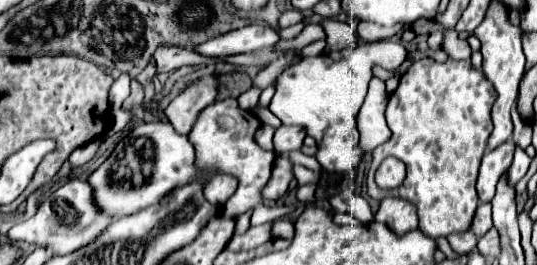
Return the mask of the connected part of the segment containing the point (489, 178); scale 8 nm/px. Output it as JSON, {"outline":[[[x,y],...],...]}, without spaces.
{"outline":[[[503,143],[491,151],[485,151],[481,167],[479,167],[479,179],[477,179],[477,193],[483,203],[491,201],[495,195],[495,185],[503,171],[509,169],[513,161],[513,143]]]}

